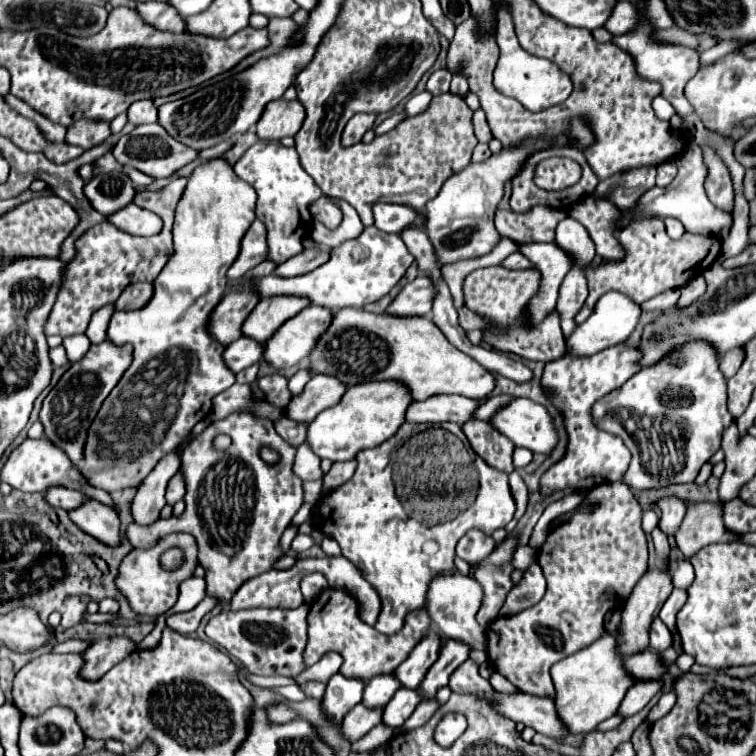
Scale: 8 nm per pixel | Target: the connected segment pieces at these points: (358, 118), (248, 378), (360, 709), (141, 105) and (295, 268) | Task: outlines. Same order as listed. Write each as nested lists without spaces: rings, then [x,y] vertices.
[[[356,114],[348,120],[344,132],[342,132],[342,146],[352,146],[352,144],[358,144],[364,136],[366,130],[372,128],[374,124],[374,114]]]
[[[258,364],[242,370],[240,374],[236,374],[236,382],[238,384],[252,384],[256,380],[256,374],[258,374]]]
[[[356,704],[342,722],[342,736],[352,744],[368,734],[376,724],[380,724],[380,710],[364,710],[364,706]]]
[[[152,98],[136,100],[128,108],[128,122],[134,124],[134,126],[150,124],[150,122],[156,122],[156,120],[158,120],[158,106],[154,104]]]
[[[308,248],[300,254],[296,254],[294,258],[286,260],[284,264],[278,264],[274,270],[274,276],[280,278],[294,278],[294,276],[302,276],[306,272],[312,272],[314,268],[322,266],[328,260],[328,250],[316,250],[316,248]]]

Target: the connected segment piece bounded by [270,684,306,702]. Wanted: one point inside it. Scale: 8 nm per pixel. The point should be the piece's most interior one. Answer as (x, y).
(294, 693)

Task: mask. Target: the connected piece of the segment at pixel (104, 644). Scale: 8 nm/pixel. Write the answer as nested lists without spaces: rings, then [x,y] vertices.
[[[108,638],[94,642],[82,652],[84,664],[80,668],[80,678],[86,678],[90,682],[102,678],[110,668],[114,668],[134,650],[136,644],[128,638]]]

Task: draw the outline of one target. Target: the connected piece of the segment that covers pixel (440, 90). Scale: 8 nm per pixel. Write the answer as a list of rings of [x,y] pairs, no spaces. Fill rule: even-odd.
[[[436,70],[428,82],[426,82],[426,90],[432,94],[432,96],[438,96],[438,94],[444,94],[450,90],[450,74],[448,70]]]

